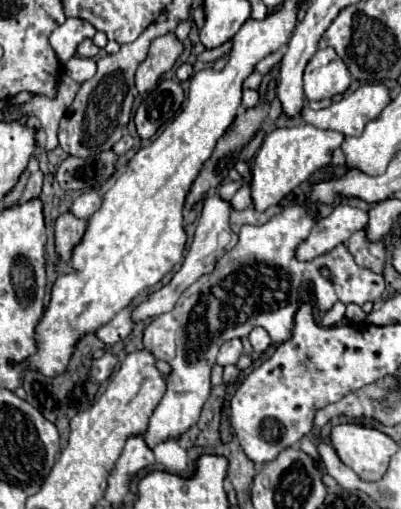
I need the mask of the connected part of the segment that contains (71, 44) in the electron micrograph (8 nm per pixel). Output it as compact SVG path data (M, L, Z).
M66 19L64 25L54 29L54 33L50 35L50 47L54 49L60 65L66 65L68 59L74 57L78 43L86 37L94 37L94 33L96 29L82 19Z

